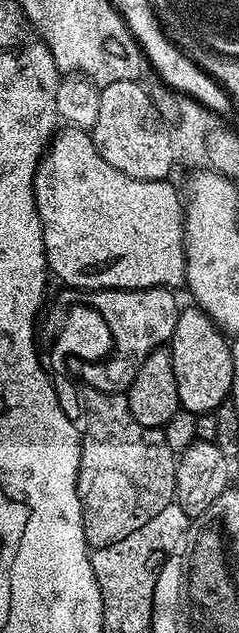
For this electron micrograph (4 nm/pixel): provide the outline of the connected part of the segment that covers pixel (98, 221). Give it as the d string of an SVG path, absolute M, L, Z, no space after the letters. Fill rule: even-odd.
M73 125L64 128L48 144L36 165L36 172L34 173L34 201L38 209L38 217L42 220L42 237L44 238L49 272L55 278L57 275L66 286L81 287L85 293L94 291L137 291L138 289L150 289L151 287L183 288L188 274L188 257L184 249L184 204L181 192L177 188L175 191L169 184L170 182L163 179L135 180L134 177L126 176L100 156L100 149L95 147L95 142L87 130Z

